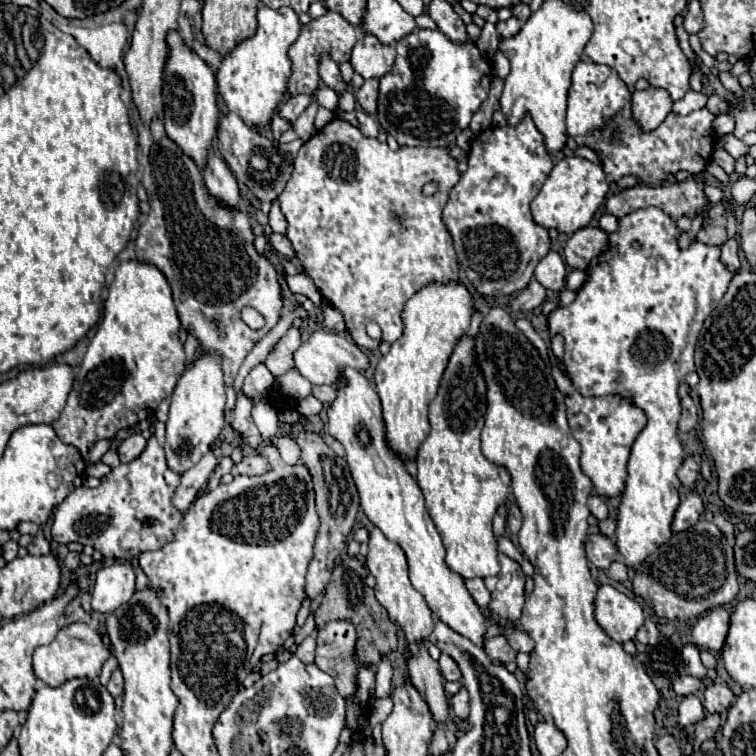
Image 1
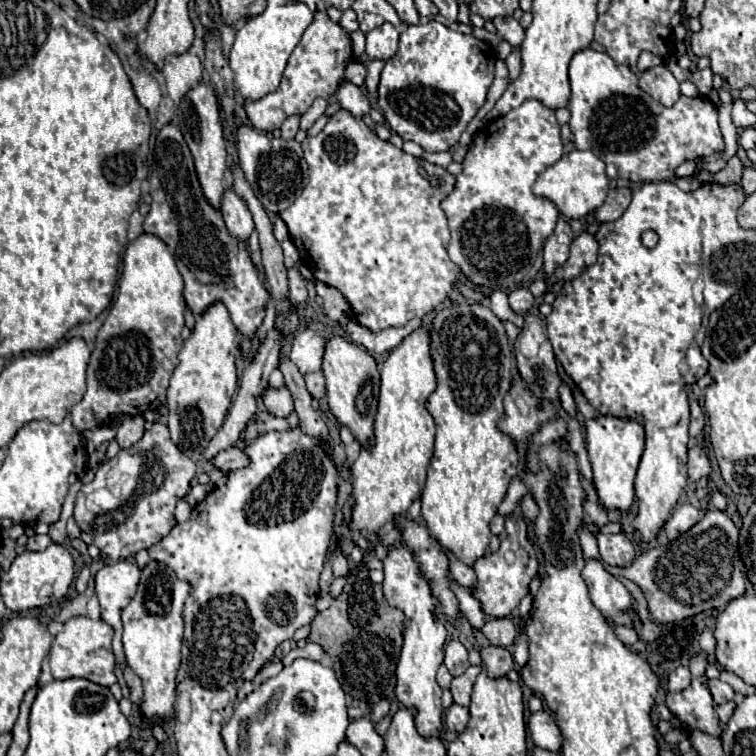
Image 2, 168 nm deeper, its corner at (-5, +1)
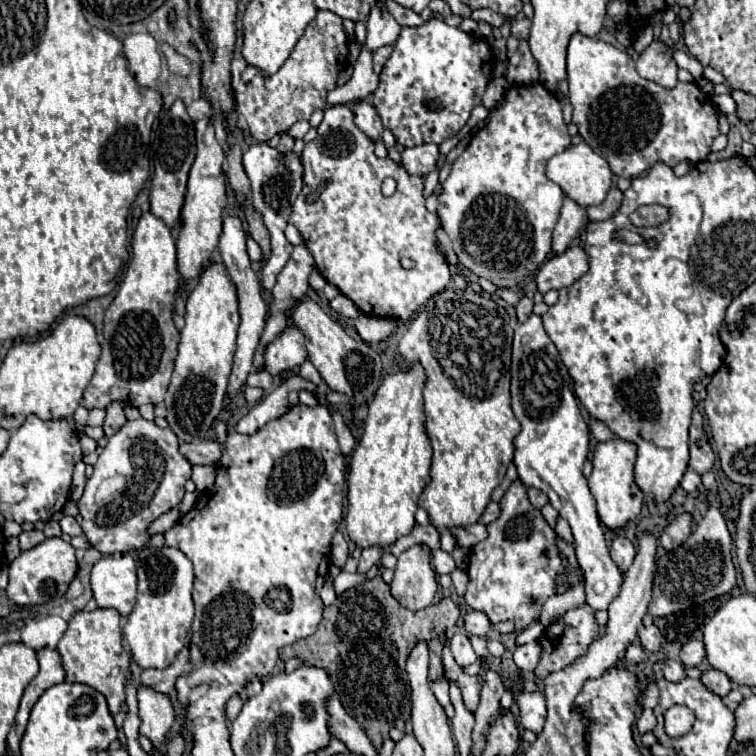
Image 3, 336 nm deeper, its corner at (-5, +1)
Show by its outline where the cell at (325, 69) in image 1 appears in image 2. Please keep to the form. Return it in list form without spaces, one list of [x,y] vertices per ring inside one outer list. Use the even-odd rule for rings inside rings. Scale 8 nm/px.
[[[342,80],[336,90],[336,100],[342,104],[344,110],[348,110],[352,116],[364,116],[370,110],[370,102],[362,88],[352,84],[350,80]]]

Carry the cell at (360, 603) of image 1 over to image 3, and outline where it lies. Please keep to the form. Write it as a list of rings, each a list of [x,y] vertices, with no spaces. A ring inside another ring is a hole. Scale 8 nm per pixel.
[[[376,576],[374,580],[360,584],[358,588],[350,588],[336,598],[334,604],[324,608],[322,622],[318,630],[280,650],[280,658],[302,658],[310,666],[322,668],[334,682],[334,692],[338,694],[344,710],[360,722],[362,730],[370,738],[376,750],[382,748],[382,742],[388,738],[392,728],[404,730],[410,720],[410,702],[408,702],[408,676],[406,676],[406,658],[412,646],[420,640],[430,644],[430,676],[434,682],[444,676],[442,666],[442,642],[440,634],[444,634],[450,626],[456,626],[460,618],[460,608],[452,598],[442,598],[426,610],[406,610],[392,598],[388,584]],[[334,648],[334,660],[326,660],[326,650]]]

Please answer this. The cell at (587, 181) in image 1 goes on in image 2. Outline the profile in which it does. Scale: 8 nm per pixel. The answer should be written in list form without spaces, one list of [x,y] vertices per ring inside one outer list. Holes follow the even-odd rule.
[[[572,150],[572,152],[564,154],[556,164],[552,164],[536,180],[534,194],[550,200],[560,210],[560,214],[564,214],[568,220],[580,220],[586,214],[590,214],[592,210],[602,206],[608,186],[610,186],[610,180],[606,176],[604,162],[600,158],[596,158],[590,150],[586,150],[586,152]]]

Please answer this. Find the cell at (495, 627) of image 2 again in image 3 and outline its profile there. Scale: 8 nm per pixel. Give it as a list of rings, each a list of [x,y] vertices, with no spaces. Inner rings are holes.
[[[470,610],[464,614],[464,628],[468,634],[476,634],[476,636],[486,636],[492,630],[492,624],[488,620],[488,616],[480,610]]]

